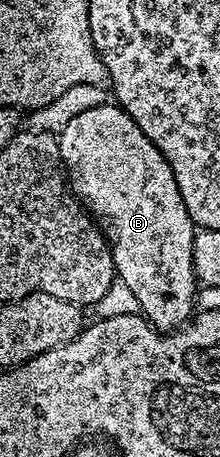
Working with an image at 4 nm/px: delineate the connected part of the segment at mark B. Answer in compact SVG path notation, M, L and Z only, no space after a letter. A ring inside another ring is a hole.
M107 103L100 107L92 107L92 111L84 111L81 115L76 115L76 119L71 119L68 127L64 127L61 133L57 134L58 146L62 152L62 162L66 165L66 172L70 188L74 190L79 201L95 218L102 217L101 224L104 226L105 232L108 234L108 240L111 249L114 251L114 271L119 282L126 284L126 289L132 296L138 300L141 316L147 318L151 325L159 331L170 331L175 327L181 327L191 320L194 309L194 285L196 286L196 278L194 275L194 235L196 226L194 220L188 215L188 211L184 207L184 199L178 190L176 179L172 175L172 167L164 159L164 155L155 147L148 139L148 135L144 135L144 131L140 131L140 127L134 122L125 109L114 103Z

